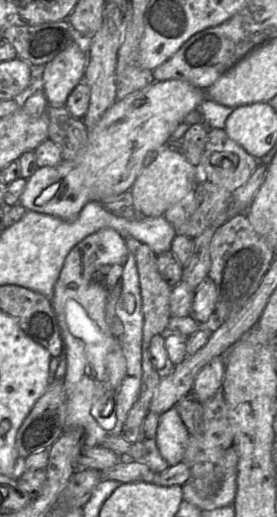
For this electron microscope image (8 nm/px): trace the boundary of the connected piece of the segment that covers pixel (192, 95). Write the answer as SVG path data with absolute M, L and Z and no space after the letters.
M184 80L154 81L148 87L116 100L88 132L87 143L73 161L38 167L27 179L19 203L34 211L72 220L90 201L101 201L130 190L152 154L163 146L177 126L206 98L202 90Z

